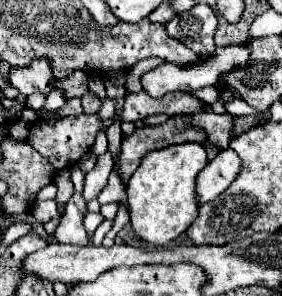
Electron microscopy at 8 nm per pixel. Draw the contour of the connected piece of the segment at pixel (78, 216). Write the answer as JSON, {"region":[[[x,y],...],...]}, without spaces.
{"region":[[[71,166],[71,180],[75,184],[75,194],[67,202],[64,215],[54,231],[54,237],[57,242],[75,246],[86,246],[90,243],[87,231],[83,226],[83,212],[87,212],[85,200],[81,196],[83,178],[85,178],[85,174],[77,166]]]}

